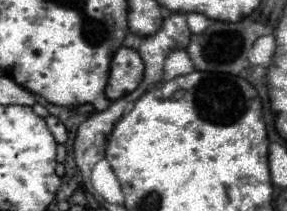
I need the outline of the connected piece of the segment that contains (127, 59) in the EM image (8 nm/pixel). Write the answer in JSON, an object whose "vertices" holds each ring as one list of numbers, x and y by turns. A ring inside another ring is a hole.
{"vertices":[[121,46,111,60,111,72,109,82,105,86,105,96,109,100,119,100,125,94,133,92,141,80,143,80,141,56,137,54,137,50]]}

